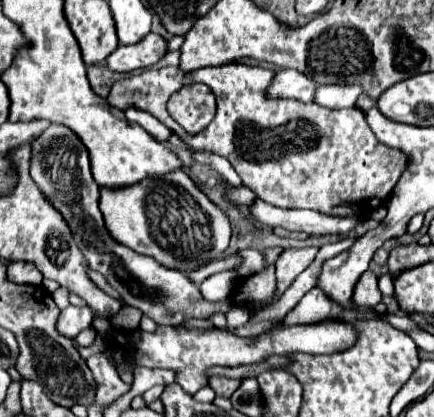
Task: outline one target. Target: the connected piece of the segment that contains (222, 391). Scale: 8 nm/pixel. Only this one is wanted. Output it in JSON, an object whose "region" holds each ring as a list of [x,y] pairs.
{"region":[[[212,376],[210,388],[216,392],[216,396],[230,398],[232,392],[238,388],[238,384],[240,384],[240,380],[232,380],[232,378],[224,378],[224,376]]]}

